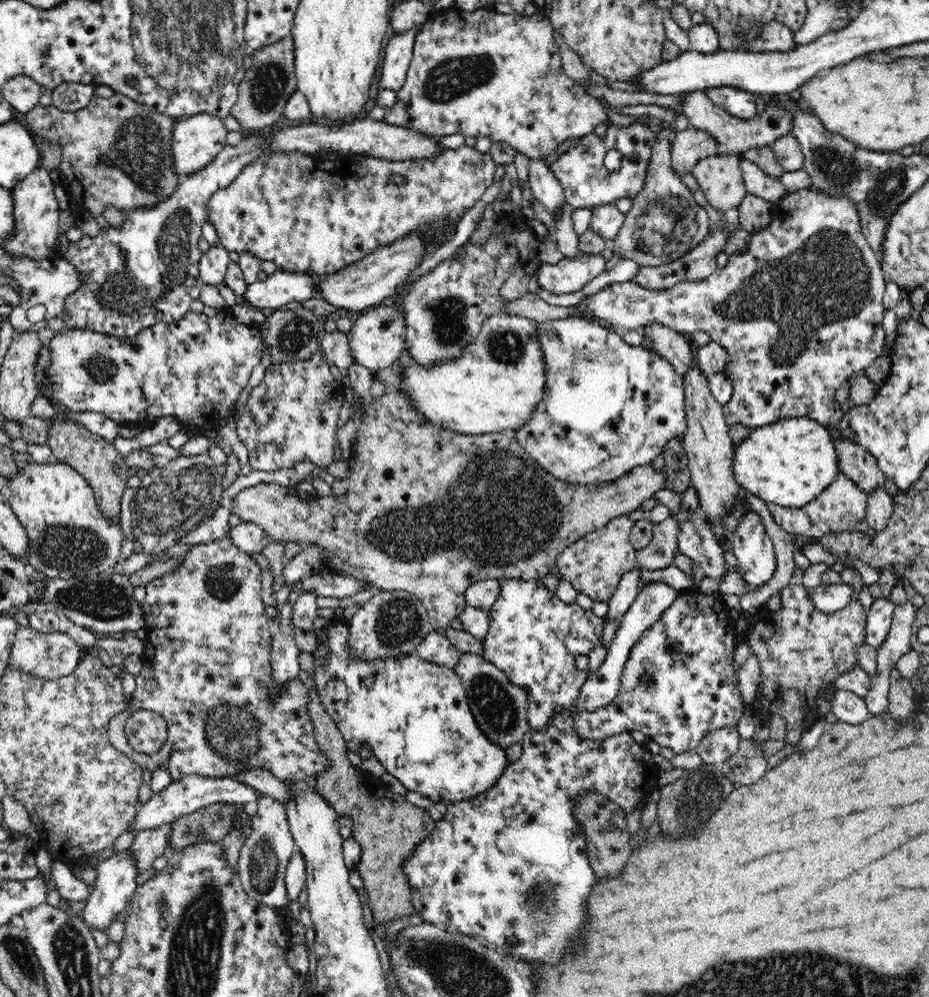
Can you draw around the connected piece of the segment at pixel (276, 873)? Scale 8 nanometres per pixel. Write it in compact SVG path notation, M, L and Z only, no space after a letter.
M261 794L257 806L258 813L253 817L250 832L244 838L236 871L241 886L250 898L271 907L281 908L290 901L285 884L285 870L297 848L287 822L285 804Z

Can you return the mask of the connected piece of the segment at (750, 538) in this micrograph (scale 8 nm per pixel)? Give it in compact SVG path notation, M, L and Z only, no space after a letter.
M748 511L743 518L739 520L739 525L729 537L738 562L737 570L742 574L744 580L752 585L752 588L766 584L776 570L777 560L772 539L766 532L764 523L760 521L760 515L756 513L756 511Z

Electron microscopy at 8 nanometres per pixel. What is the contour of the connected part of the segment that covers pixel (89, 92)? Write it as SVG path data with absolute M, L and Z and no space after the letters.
M77 82L59 83L51 92L52 102L56 108L64 112L76 112L88 106L95 95L95 86Z

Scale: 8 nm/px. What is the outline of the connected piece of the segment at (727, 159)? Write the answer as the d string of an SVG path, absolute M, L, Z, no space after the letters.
M718 154L699 160L691 170L707 201L716 209L737 208L748 194L740 170L740 154Z

